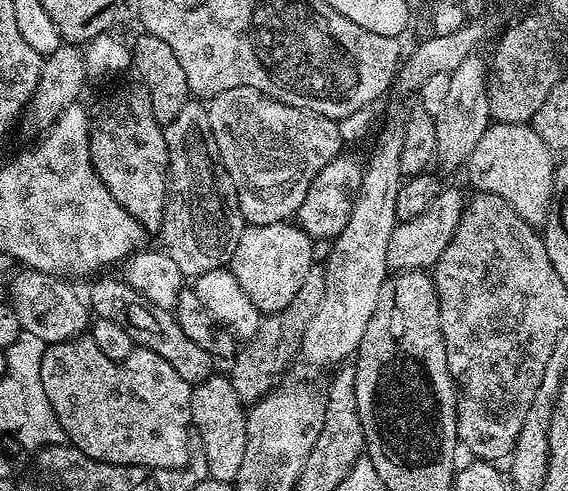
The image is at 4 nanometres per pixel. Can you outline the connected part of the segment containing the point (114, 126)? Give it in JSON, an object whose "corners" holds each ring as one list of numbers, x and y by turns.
{"corners":[[133,83,110,94,91,118,88,142,92,165,110,195,145,230,159,230,168,198,168,148,164,130,158,119,154,119,150,91,144,85]]}

